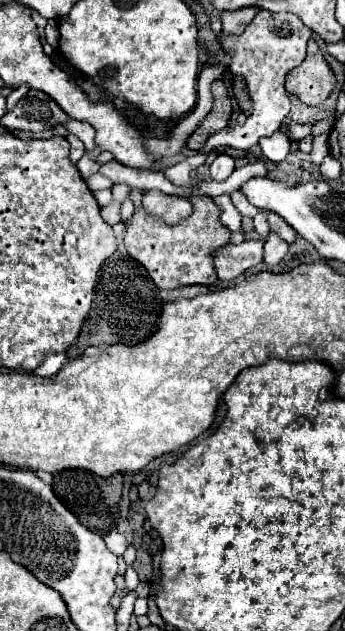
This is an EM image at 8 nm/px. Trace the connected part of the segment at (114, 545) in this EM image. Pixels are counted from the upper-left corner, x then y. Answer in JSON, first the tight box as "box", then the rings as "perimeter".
{"box":[104,529,130,555],"perimeter":[[[118,529],[108,531],[108,533],[104,535],[104,543],[106,543],[106,547],[108,547],[112,553],[116,553],[116,555],[122,555],[122,553],[130,547],[130,541],[128,541],[126,533],[122,533],[122,531],[118,531]]]}

